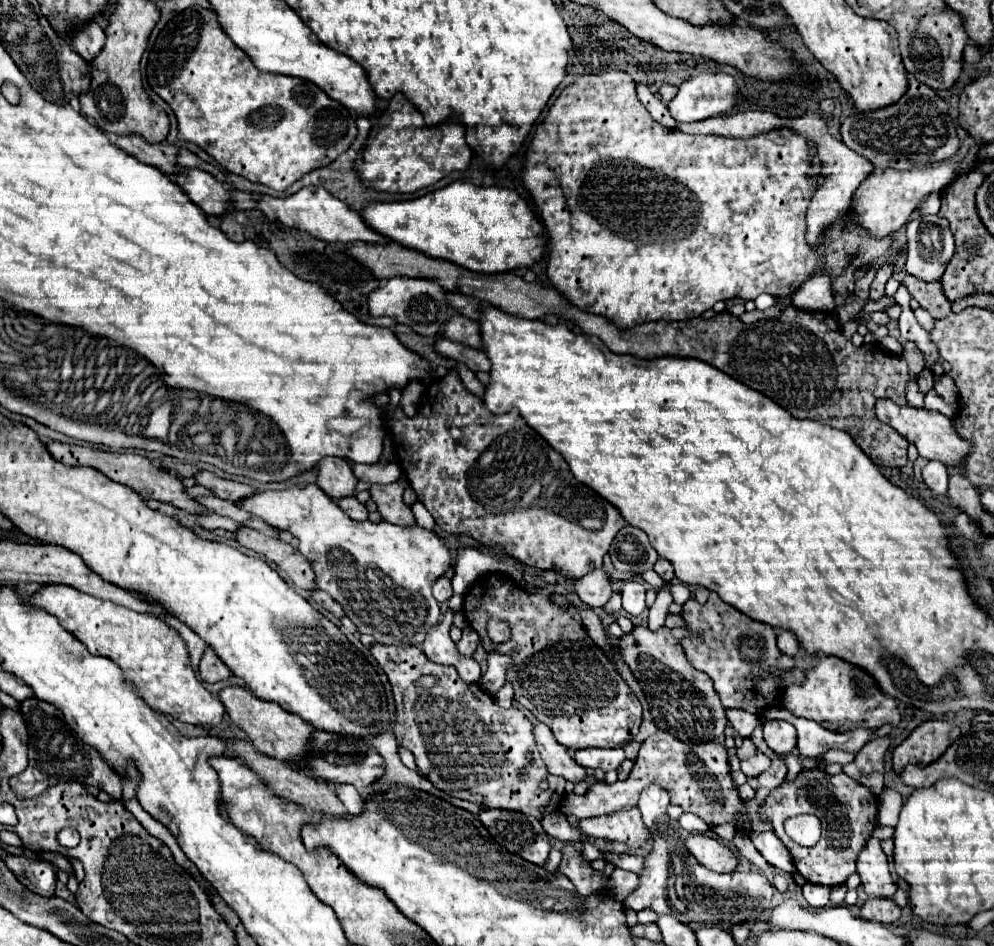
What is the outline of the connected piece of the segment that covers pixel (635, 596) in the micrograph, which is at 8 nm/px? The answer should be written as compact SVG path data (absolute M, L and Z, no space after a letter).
M640 580L624 582L624 586L622 586L622 608L630 616L640 616L646 610L644 592L646 592L646 588L644 588L644 584Z

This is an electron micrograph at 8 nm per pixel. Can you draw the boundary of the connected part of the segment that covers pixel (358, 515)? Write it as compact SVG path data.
M350 496L350 498L340 498L340 500L336 500L336 502L338 502L338 506L340 506L352 520L368 520L368 510L366 510L366 506L360 504L354 496Z

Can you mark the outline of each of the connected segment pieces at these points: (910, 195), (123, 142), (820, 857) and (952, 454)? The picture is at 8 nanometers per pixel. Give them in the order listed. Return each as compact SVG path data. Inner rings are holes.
M952 160L934 164L934 166L912 168L912 170L876 168L854 192L850 212L854 214L856 224L866 228L866 232L870 232L870 236L884 238L884 236L896 232L900 226L904 226L908 216L914 212L914 208L920 202L924 202L928 198L928 194L944 190L954 178L956 178L956 164Z
M114 136L112 142L126 150L128 154L132 154L134 158L138 158L140 162L146 162L158 170L162 170L164 174L174 174L178 172L178 148L176 146L170 146L168 142L162 142L162 144L148 144L146 140L142 140L140 136Z
M812 770L800 772L796 782L784 782L780 788L776 788L766 798L760 814L772 822L776 836L788 848L796 870L806 878L806 882L820 886L840 886L850 874L856 872L858 852L862 852L866 840L872 836L878 824L878 800L866 786L854 782L844 772L828 776L824 770ZM798 814L814 814L822 820L822 838L814 848L794 844L784 832L784 820Z
M878 400L876 416L880 422L898 430L910 444L914 444L918 448L918 454L926 460L940 460L948 468L960 468L964 464L966 456L970 454L972 444L968 440L960 440L960 436L954 428L954 422L940 412L918 410L918 408L910 408L910 406L898 406L892 400Z

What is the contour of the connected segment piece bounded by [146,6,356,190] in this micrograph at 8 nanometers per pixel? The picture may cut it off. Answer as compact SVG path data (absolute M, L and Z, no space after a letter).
M186 8L158 34L146 64L148 86L172 108L178 120L178 138L198 144L228 172L286 190L304 174L332 164L356 138L356 118L340 102L328 98L318 86L292 76L260 72L246 52L226 36L212 10Z

